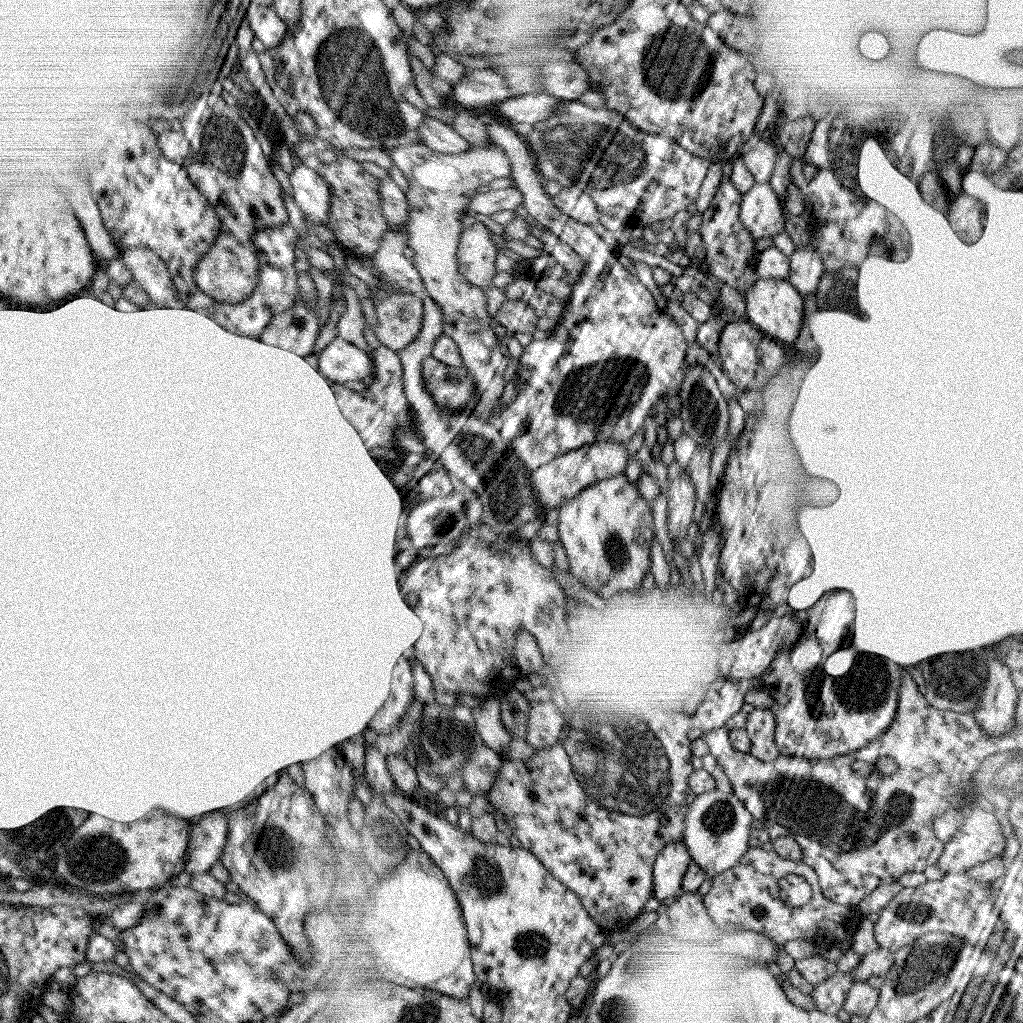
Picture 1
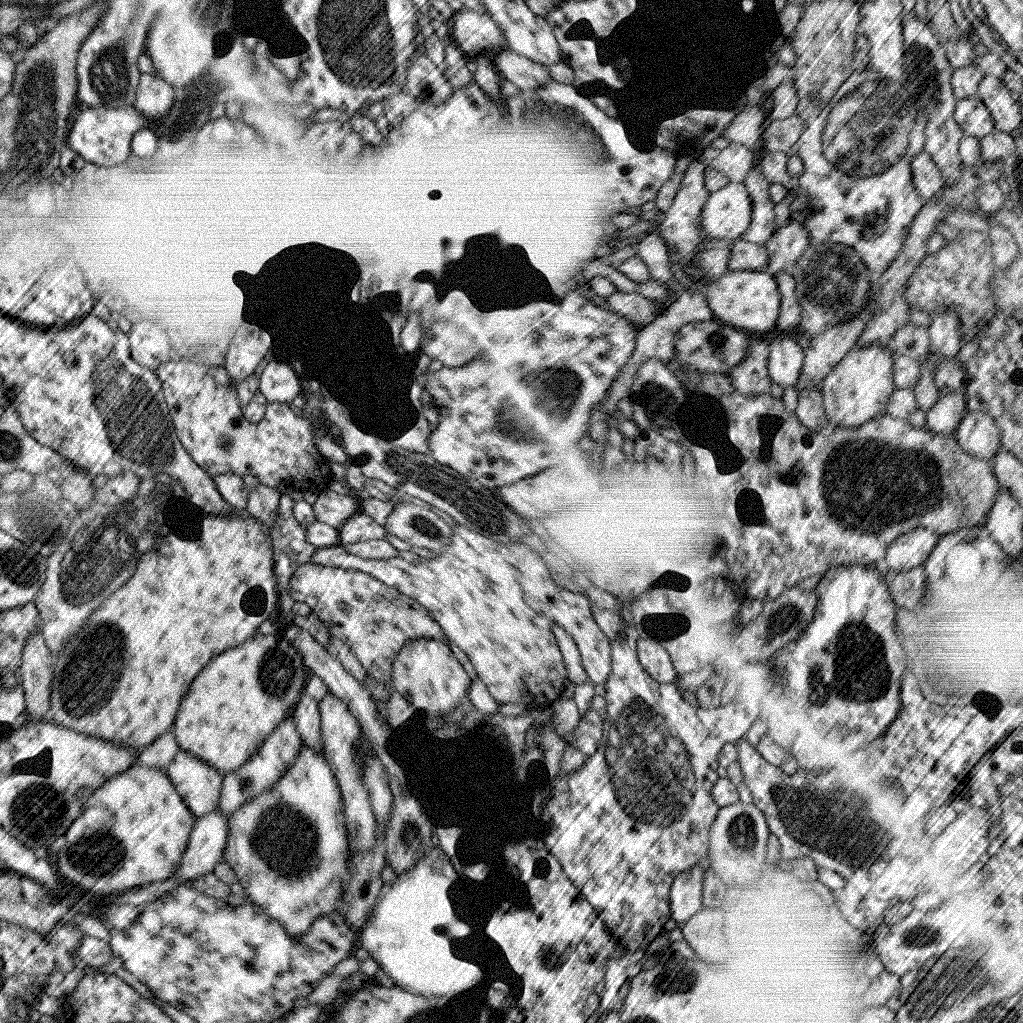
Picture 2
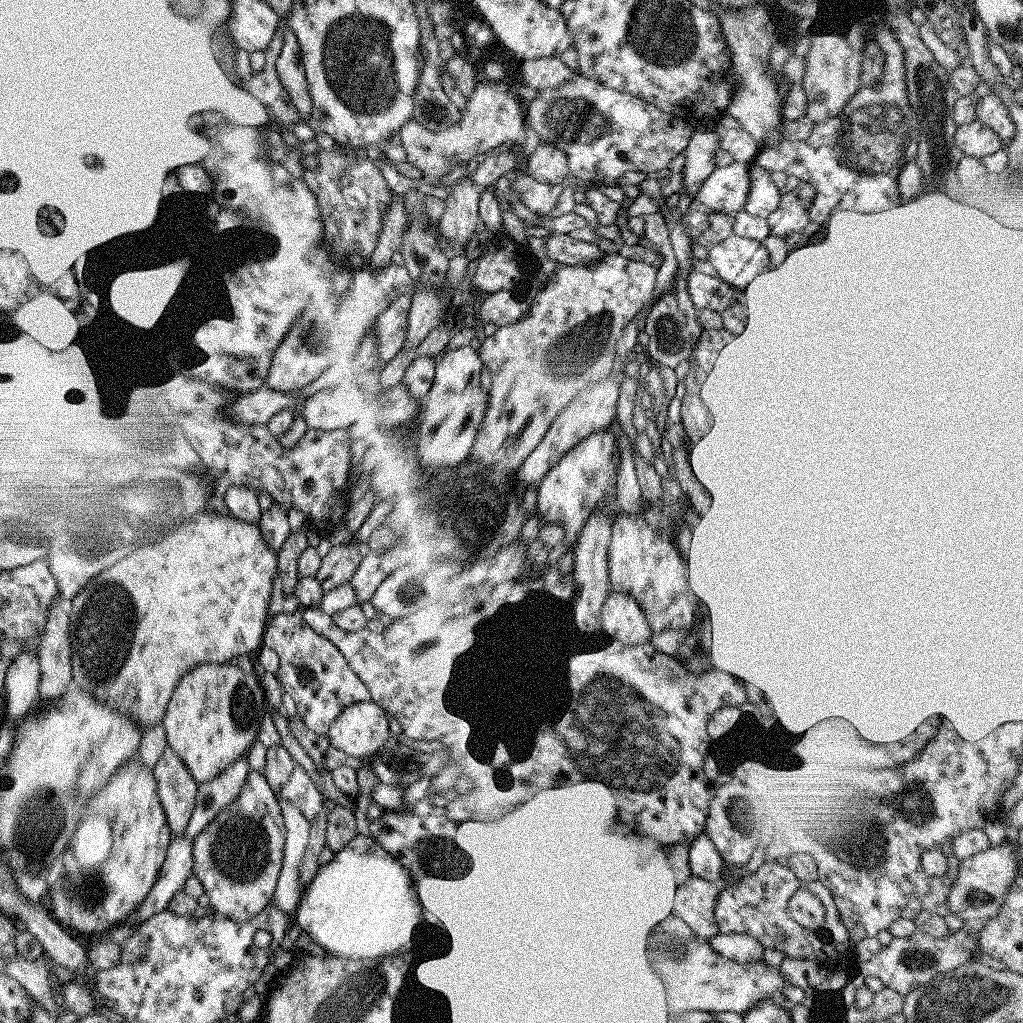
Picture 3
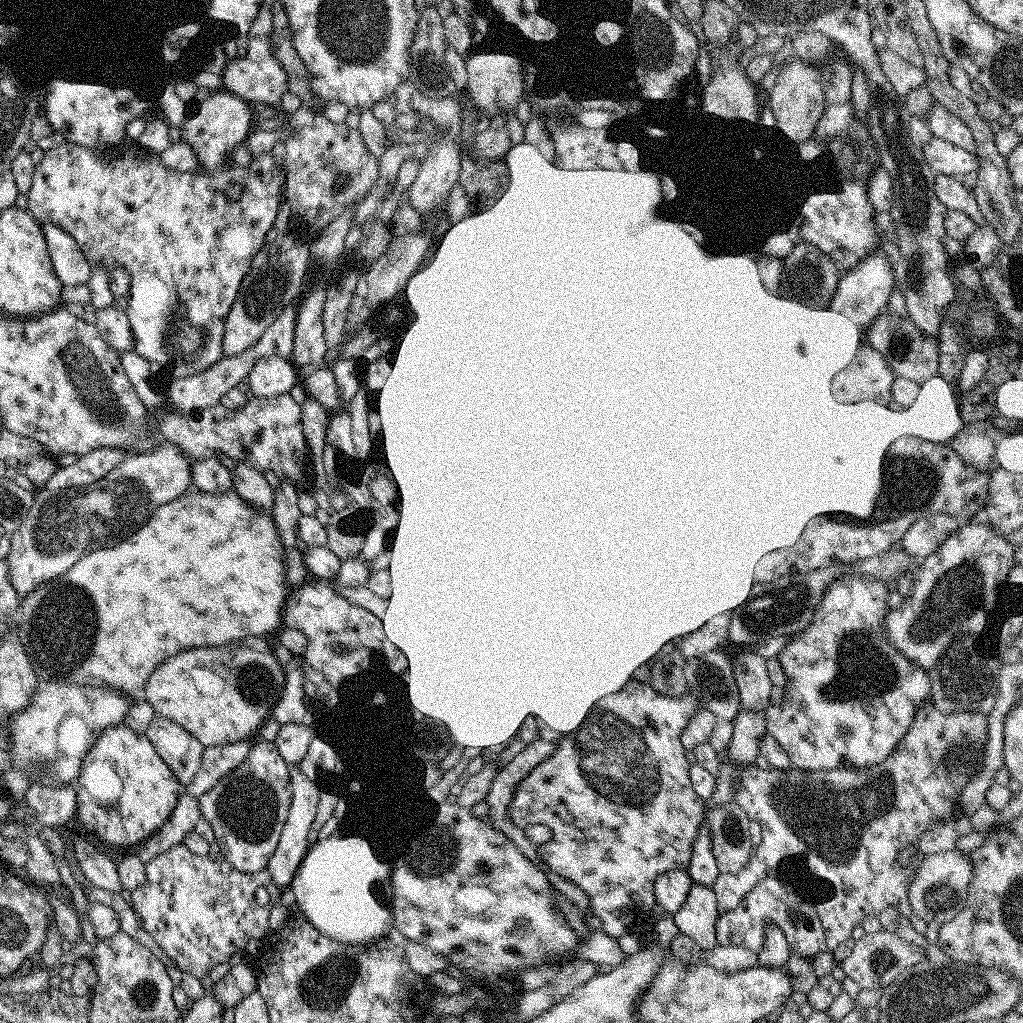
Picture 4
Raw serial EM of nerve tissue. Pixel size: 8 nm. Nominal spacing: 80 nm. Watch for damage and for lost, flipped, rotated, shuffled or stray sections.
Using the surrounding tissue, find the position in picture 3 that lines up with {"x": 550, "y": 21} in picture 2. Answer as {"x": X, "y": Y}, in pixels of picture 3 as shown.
{"x": 562, "y": 11}

